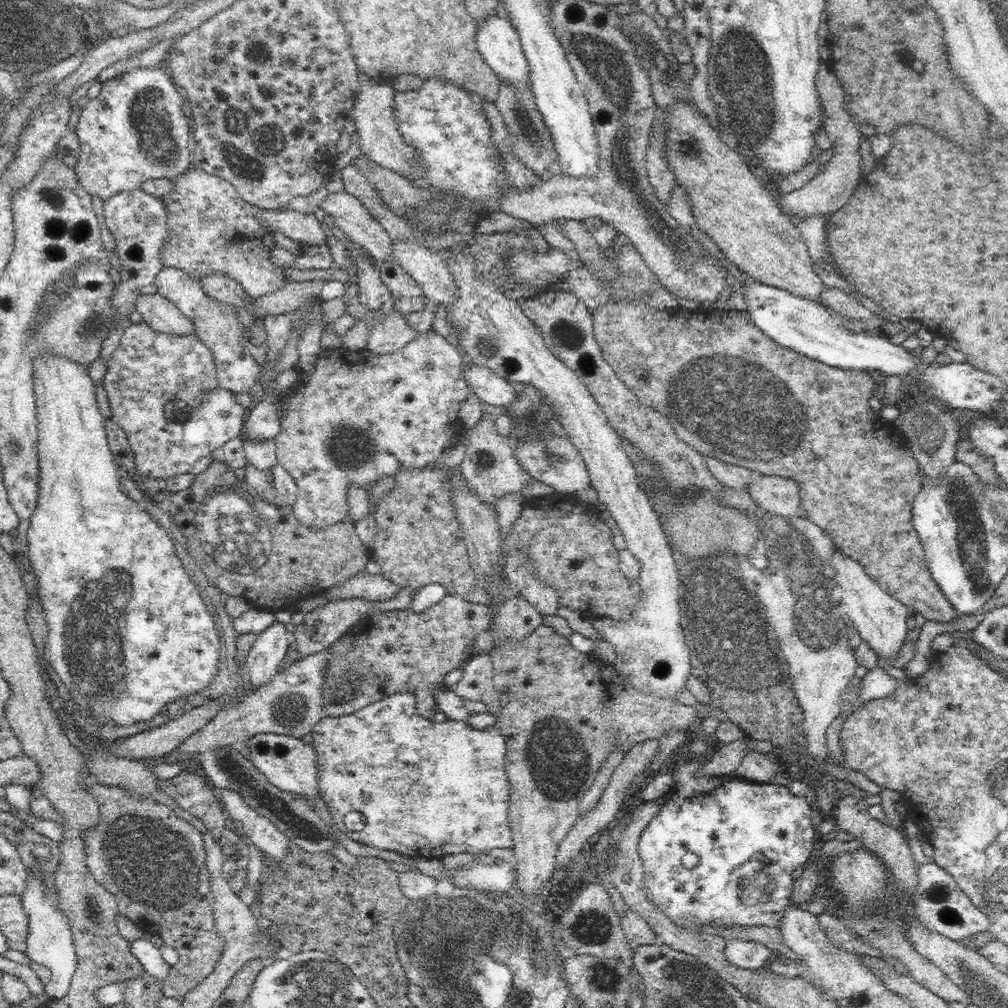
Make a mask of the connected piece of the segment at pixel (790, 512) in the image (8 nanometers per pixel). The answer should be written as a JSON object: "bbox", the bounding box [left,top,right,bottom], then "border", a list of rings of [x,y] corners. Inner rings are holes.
{"bbox":[747,474,806,520],"border":[[[757,474],[747,490],[748,495],[752,495],[752,499],[767,514],[784,520],[794,516],[806,517],[800,497],[800,483],[796,479]]]}

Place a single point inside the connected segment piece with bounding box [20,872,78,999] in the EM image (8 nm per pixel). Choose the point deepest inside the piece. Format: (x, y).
(50, 942)

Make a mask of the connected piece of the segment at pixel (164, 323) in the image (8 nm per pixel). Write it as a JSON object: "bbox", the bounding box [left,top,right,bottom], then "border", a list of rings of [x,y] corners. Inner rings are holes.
{"bbox":[135,293,195,336],"border":[[[160,293],[142,294],[135,300],[135,307],[143,321],[155,331],[175,336],[195,336],[193,322],[180,309]]]}

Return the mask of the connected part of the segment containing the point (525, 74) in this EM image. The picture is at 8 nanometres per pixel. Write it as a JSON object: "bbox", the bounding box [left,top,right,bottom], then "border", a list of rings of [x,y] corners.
{"bbox":[477,14,531,89],"border":[[[494,14],[477,24],[477,51],[501,80],[513,86],[531,89],[530,71],[520,37],[511,21]]]}

